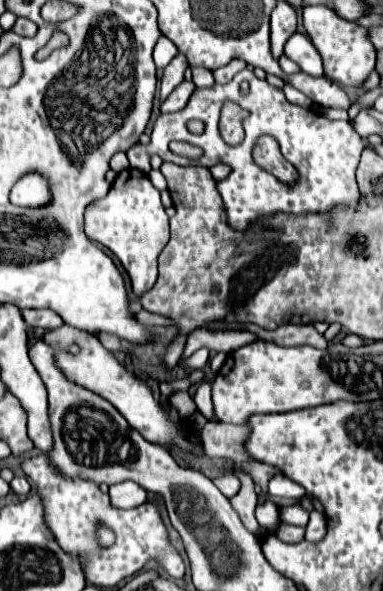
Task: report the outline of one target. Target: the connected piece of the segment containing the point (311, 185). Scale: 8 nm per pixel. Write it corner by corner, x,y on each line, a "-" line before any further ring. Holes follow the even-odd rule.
249,68
241,70
229,84
213,84
209,88
197,88
193,92
193,96
189,98
187,106
179,112
171,112
171,114
161,114
157,120
155,120
155,126
153,126
153,134
151,134
151,142
147,146
133,146
127,156
129,156
129,162
133,168
139,168
141,172
149,172
149,158
153,154
161,156
165,162
169,162
169,158
177,164
183,164
183,158
181,156
173,156
169,154
169,144
177,140
177,142
189,142
197,148
203,150
203,154
189,162
189,164
199,164
199,166
215,166
215,164
227,164
231,166
231,174
221,180
217,184
219,188
219,194
223,198
223,204
225,204
225,212
227,212
227,220
233,228
237,230
245,230
249,228
249,224
253,220
259,220
263,216
273,216
275,212
293,212
293,214
305,214
305,212
327,212
331,210
335,204
355,204
359,200
359,190
357,190
357,180
355,180
355,168
357,168
357,162
359,162
359,156
361,156
361,150
363,150
363,144
361,144
361,138
359,134
353,130
353,126
349,122
331,122
323,116
319,116
319,112
313,112
311,108
301,108
301,106
295,106
291,102
287,102
287,98
283,96
283,92
275,86
271,86
267,80
259,80
-
247,80
249,82
249,92
243,94
241,92
241,82
-
225,100
233,100
237,102
239,106
243,106
245,110
251,112
251,116
247,120
243,120
245,124
245,140
237,146
227,146
227,142
219,136
219,112
221,112
221,106
-
189,120
201,120
205,124
205,132
201,136
195,136
195,134
189,134
187,132
187,122
-
263,134
271,134
273,138
279,140
281,144
281,152
283,156
297,168
297,182
293,186
287,186
283,184
281,180
277,180
273,174
261,170
253,158
251,158
251,150
253,150
253,144
259,136

